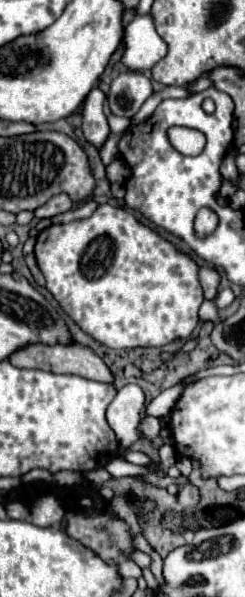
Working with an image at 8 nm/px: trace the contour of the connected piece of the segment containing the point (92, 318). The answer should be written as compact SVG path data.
M104 203L98 205L88 219L50 225L38 233L34 255L46 277L46 289L62 309L82 327L82 331L112 349L162 347L174 339L188 339L198 325L198 307L202 305L204 295L198 283L196 261L164 241L154 229L122 207Z

